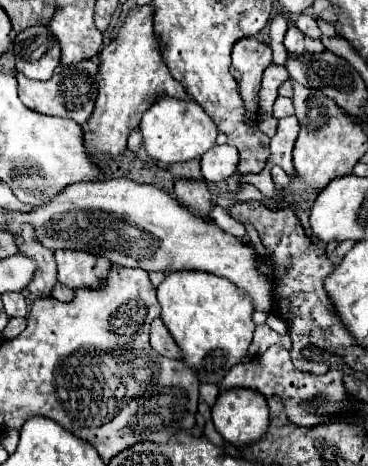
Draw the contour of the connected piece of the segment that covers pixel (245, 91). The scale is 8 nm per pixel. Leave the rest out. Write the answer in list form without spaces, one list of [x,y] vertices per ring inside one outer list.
[[[242,38],[232,50],[232,66],[242,72],[240,94],[248,110],[258,108],[258,90],[264,70],[272,62],[272,48],[256,38]]]

